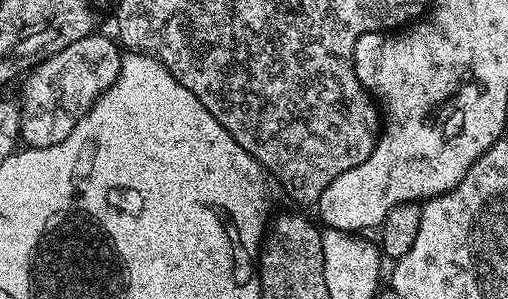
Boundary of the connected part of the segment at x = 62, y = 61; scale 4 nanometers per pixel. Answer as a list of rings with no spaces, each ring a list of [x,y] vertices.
[[[94,32],[86,39],[78,39],[78,43],[70,43],[70,47],[62,47],[62,51],[45,57],[23,78],[24,94],[18,97],[20,141],[27,148],[41,149],[54,147],[54,143],[62,143],[62,139],[66,139],[66,135],[74,131],[78,119],[82,119],[82,115],[86,115],[86,111],[90,111],[92,104],[112,86],[114,79],[118,79],[122,56],[121,46],[111,36],[110,38],[100,36],[99,32]]]

